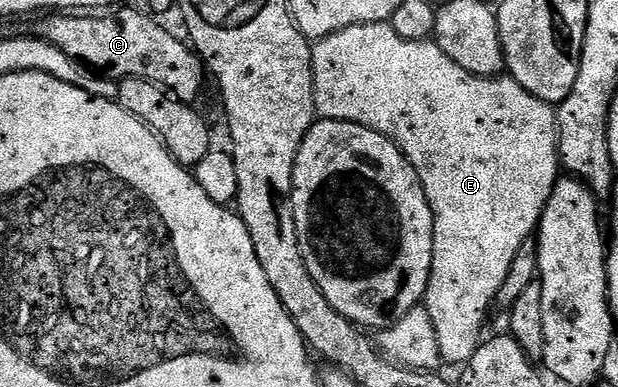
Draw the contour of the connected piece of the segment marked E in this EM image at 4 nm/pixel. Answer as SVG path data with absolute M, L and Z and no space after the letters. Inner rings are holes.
M390 23L354 24L340 32L334 32L318 41L311 49L311 69L315 75L315 111L322 119L353 122L381 134L393 141L403 151L405 158L417 170L417 178L421 178L421 186L425 190L425 198L433 210L433 266L429 274L429 286L425 297L425 307L437 332L440 354L447 364L466 365L479 348L484 339L483 323L487 320L487 311L493 308L497 294L509 274L509 266L513 266L513 258L521 250L523 244L532 239L539 227L539 219L549 202L549 194L553 194L555 181L561 175L559 162L559 131L555 125L556 109L552 105L541 102L541 98L533 98L529 90L525 90L516 80L510 78L492 78L490 76L474 76L469 70L461 70L445 50L436 44L434 39L421 42L409 42L391 28Z

